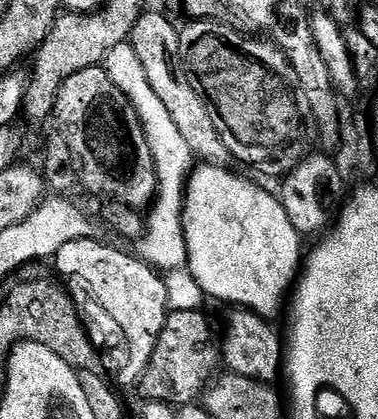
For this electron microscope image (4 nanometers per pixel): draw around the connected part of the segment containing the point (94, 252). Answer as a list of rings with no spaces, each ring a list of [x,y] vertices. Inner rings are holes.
[[[95,238],[73,240],[52,257],[66,276],[79,276],[86,283],[94,300],[106,311],[106,316],[122,331],[130,347],[130,365],[126,368],[126,380],[137,385],[143,372],[151,365],[157,338],[165,328],[166,317],[171,311],[166,281],[151,265],[137,255],[129,256],[110,244],[101,244]]]

